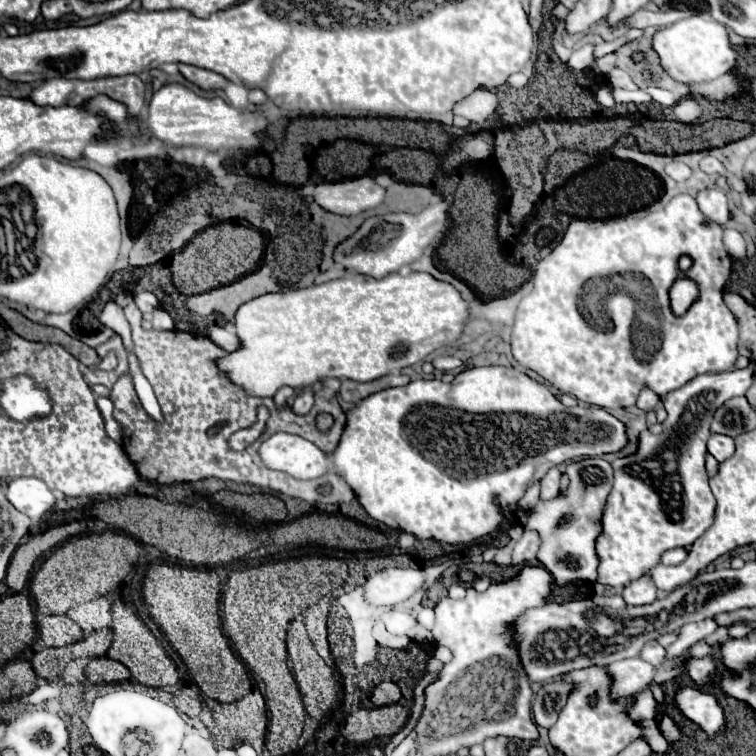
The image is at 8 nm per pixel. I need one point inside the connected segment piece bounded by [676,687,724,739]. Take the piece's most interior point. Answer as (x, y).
(700, 707)

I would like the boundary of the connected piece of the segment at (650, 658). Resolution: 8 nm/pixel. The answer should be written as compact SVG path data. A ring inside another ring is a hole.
M658 641L646 643L646 647L642 647L640 659L644 659L644 661L648 661L648 663L652 663L652 665L658 667L658 665L662 665L662 661L664 661L664 647L662 647Z

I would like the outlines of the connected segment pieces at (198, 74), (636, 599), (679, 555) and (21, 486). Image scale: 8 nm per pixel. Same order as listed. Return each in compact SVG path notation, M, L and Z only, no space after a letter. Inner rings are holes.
M180 63L178 65L178 71L182 73L182 77L194 85L198 85L202 91L216 91L216 89L224 89L228 85L228 81L214 73L214 71L208 71L208 69L200 69L200 67L194 67L194 65L184 65Z
M646 573L640 579L634 579L630 585L626 585L624 591L622 591L622 597L630 605L646 605L646 603L652 603L656 599L656 589L654 589L654 583L652 583L650 575Z
M670 549L662 553L662 563L664 565L678 565L686 559L686 549Z
M16 477L6 487L6 499L32 521L40 521L54 505L54 495L38 477Z

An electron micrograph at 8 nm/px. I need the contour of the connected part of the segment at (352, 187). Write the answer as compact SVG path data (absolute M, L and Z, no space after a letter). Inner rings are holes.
M354 177L342 181L322 181L314 185L314 203L334 215L360 215L372 207L378 207L384 199L384 189L378 187L372 177Z

